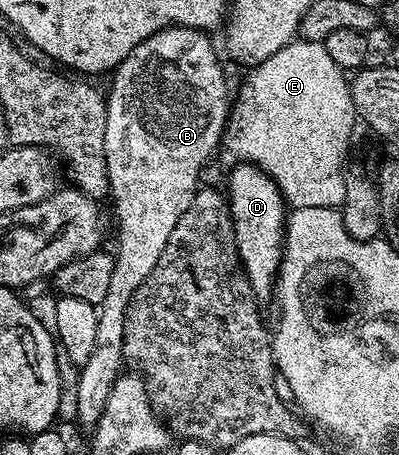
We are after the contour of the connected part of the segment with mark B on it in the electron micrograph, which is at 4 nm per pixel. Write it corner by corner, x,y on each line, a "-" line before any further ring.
169,26
164,28
160,32
156,32
152,36
148,36
148,40
144,40
140,44
136,44
136,48
132,48
132,52
125,58
123,62
118,65
117,70
113,71
112,78
114,83
110,86
110,94
105,95
106,99
106,127
104,128
104,156
106,157
106,171
108,172
108,180
110,181
109,197
114,198
114,214
118,217
118,250
116,249
116,257
114,260
114,267
112,268
112,284
108,284
108,296
104,296
101,306
98,307
98,323
96,324
96,344
92,350
92,354
88,356
87,362
79,369
78,372
78,391
77,391
77,409
78,413
77,423
87,426
87,428
93,428
97,426
100,416
104,412
104,404
108,404
108,396
112,392
112,388
116,384
116,380
120,377
124,370
124,320
126,319
126,313
128,312
128,304
132,300
132,296
136,292
136,288
140,288
140,284
144,284
144,280
148,280
148,276
152,272
152,268
156,268
156,260
160,260
160,252
164,252
164,244
168,244
168,236
172,236
172,228
176,228
176,224
180,224
180,216
184,216
184,212
188,212
188,204
192,204
194,199
195,190
199,189
200,182
198,177
202,174
202,165
205,164
209,158
219,149
222,141
222,132
226,128
226,119
228,117
228,98
226,102
226,74
222,71
222,66
218,63
218,54
214,51
214,46
210,43
211,35
209,33
193,30
187,26

